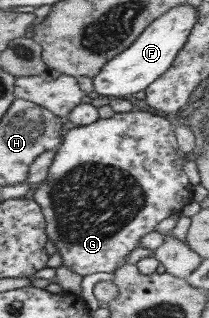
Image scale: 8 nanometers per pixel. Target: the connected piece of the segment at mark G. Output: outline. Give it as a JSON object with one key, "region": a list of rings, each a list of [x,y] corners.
{"region":[[[134,111],[116,113],[109,119],[98,119],[89,125],[76,126],[63,134],[60,145],[55,149],[54,159],[48,166],[48,173],[38,187],[35,187],[32,199],[39,205],[42,215],[44,215],[46,237],[54,245],[58,255],[60,255],[60,265],[68,267],[70,271],[81,276],[90,275],[90,273],[113,273],[120,265],[126,263],[126,255],[132,249],[138,247],[140,237],[152,232],[155,229],[156,223],[162,221],[165,217],[178,215],[182,206],[190,203],[193,196],[193,187],[188,182],[186,174],[184,174],[182,169],[186,161],[185,153],[180,151],[179,145],[176,143],[173,128],[173,120],[168,121],[148,112]]]}

